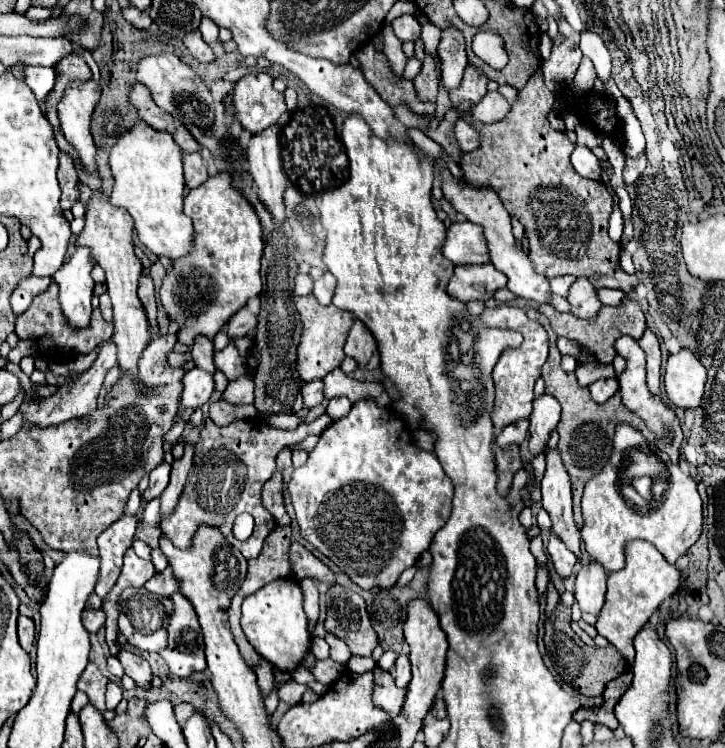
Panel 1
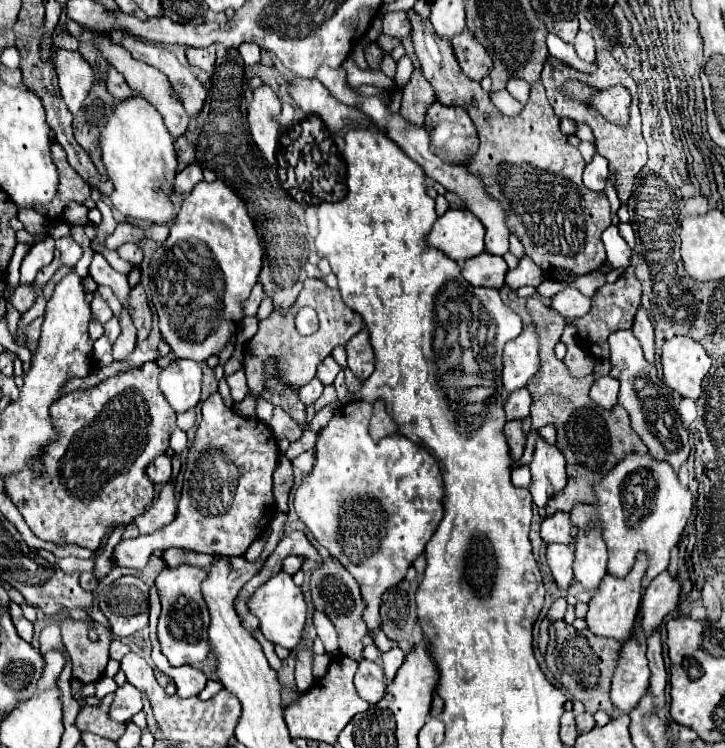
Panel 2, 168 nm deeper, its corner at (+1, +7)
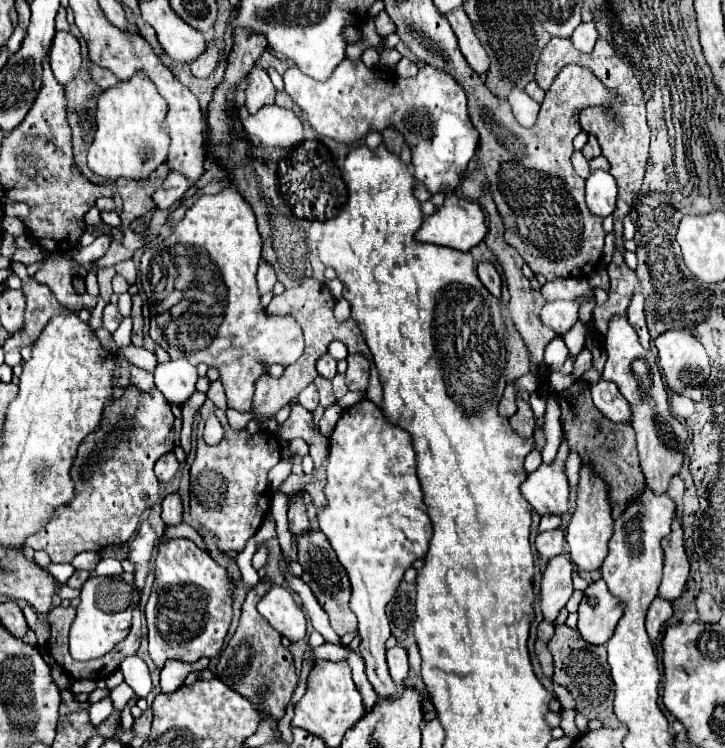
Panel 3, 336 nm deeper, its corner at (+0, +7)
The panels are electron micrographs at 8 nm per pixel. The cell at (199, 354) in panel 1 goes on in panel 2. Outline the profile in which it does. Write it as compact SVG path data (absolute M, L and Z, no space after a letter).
M202 363L202 369L204 369L204 379L202 379L202 397L200 397L200 403L206 401L208 395L218 391L218 381L214 379L214 371L206 363Z

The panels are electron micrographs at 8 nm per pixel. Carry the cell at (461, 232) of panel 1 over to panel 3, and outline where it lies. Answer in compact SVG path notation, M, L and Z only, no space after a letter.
M447 195L445 203L437 209L437 213L425 217L421 229L415 233L415 239L421 243L443 245L457 251L471 251L475 245L479 245L485 239L485 235L487 235L487 225L485 225L485 215L481 211L481 205L463 197Z

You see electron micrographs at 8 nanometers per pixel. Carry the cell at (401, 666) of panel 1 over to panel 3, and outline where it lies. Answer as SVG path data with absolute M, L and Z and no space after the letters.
M399 645L393 647L393 649L387 649L387 665L389 665L389 673L391 673L393 681L397 685L401 685L407 679L407 673L409 673L407 651Z

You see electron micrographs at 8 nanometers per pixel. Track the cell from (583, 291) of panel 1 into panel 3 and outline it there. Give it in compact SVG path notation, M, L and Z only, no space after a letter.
M549 301L541 309L541 321L555 329L555 333L563 335L577 323L577 301Z

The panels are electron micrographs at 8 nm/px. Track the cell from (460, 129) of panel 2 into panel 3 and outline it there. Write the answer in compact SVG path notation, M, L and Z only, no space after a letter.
M343 59L325 83L313 81L297 67L283 75L285 93L303 111L309 125L319 133L339 143L357 143L367 131L383 127L397 127L413 151L413 175L431 193L453 191L467 163L473 159L479 133L467 115L467 97L461 85L453 83L447 73L425 65L413 79L403 79L393 71L367 69L363 61L351 63Z

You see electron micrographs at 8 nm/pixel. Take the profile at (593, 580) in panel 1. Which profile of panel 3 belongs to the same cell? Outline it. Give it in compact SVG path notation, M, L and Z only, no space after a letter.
M583 465L581 479L579 479L579 491L577 491L577 509L567 527L569 555L579 571L599 571L601 569L607 557L607 541L611 535L613 535L613 517L609 509L605 483L591 469Z

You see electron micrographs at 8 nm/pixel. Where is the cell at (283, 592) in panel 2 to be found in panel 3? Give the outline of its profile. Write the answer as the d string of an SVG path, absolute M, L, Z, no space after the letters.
M273 585L257 603L257 611L291 643L297 643L305 637L305 613L285 587Z

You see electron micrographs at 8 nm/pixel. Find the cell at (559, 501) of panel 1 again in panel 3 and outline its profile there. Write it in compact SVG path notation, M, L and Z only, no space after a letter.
M561 529L539 533L535 539L535 547L537 547L537 553L541 555L541 559L547 561L565 551L565 535Z

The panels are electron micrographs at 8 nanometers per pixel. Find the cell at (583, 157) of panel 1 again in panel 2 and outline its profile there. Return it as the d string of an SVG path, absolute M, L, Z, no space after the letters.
M596 153L592 163L584 167L584 185L596 193L604 193L606 181L608 181L608 161Z

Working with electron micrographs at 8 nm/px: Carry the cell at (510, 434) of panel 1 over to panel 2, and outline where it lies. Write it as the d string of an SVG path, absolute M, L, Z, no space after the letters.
M516 389L516 393L508 395L508 401L504 403L504 411L506 411L506 419L524 419L530 415L530 403L532 397L528 393L528 389Z

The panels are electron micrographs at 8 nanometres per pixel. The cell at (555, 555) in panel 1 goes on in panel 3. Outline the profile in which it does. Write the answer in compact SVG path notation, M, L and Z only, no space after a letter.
M557 555L547 563L547 569L541 579L541 611L547 621L555 621L559 611L569 601L573 565L567 555Z

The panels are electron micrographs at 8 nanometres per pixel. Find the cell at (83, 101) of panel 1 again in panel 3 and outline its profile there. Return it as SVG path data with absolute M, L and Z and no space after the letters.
M63 31L55 33L53 45L49 51L49 59L51 59L51 69L53 69L55 79L63 87L69 85L81 69L81 45L79 45L79 41L71 33L63 33Z

